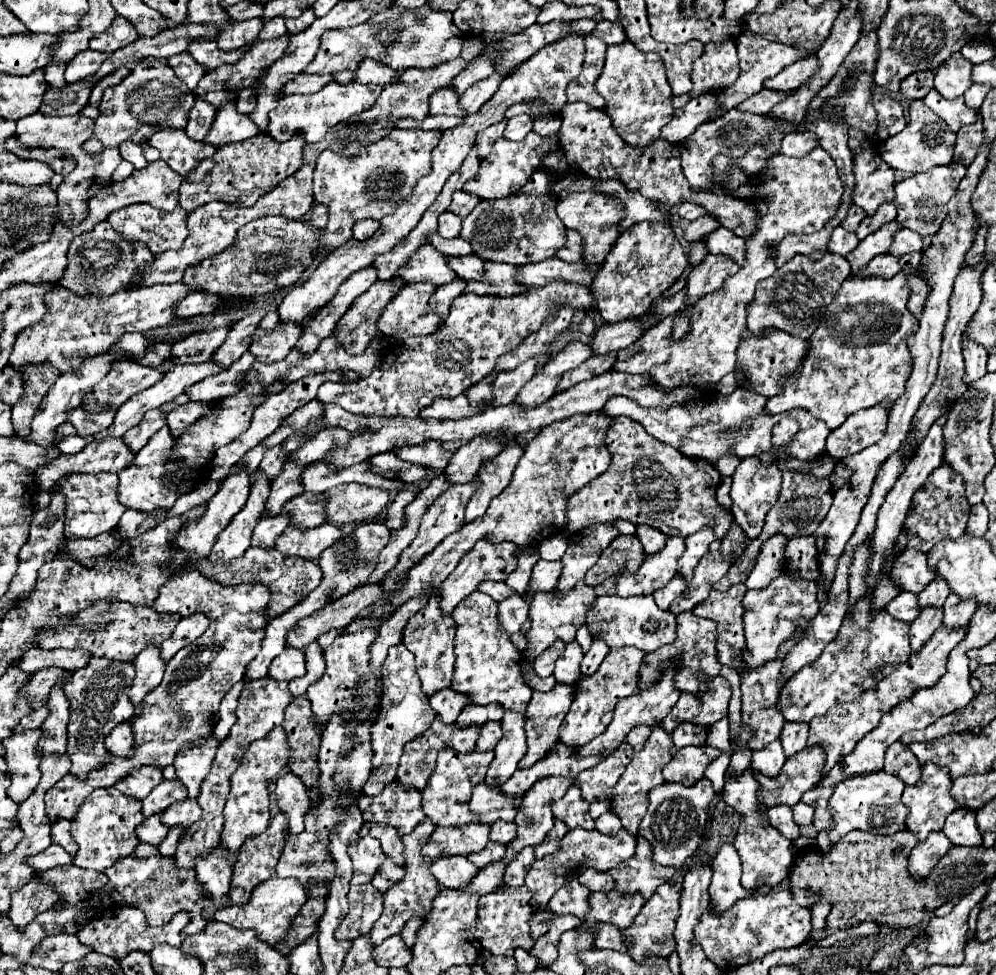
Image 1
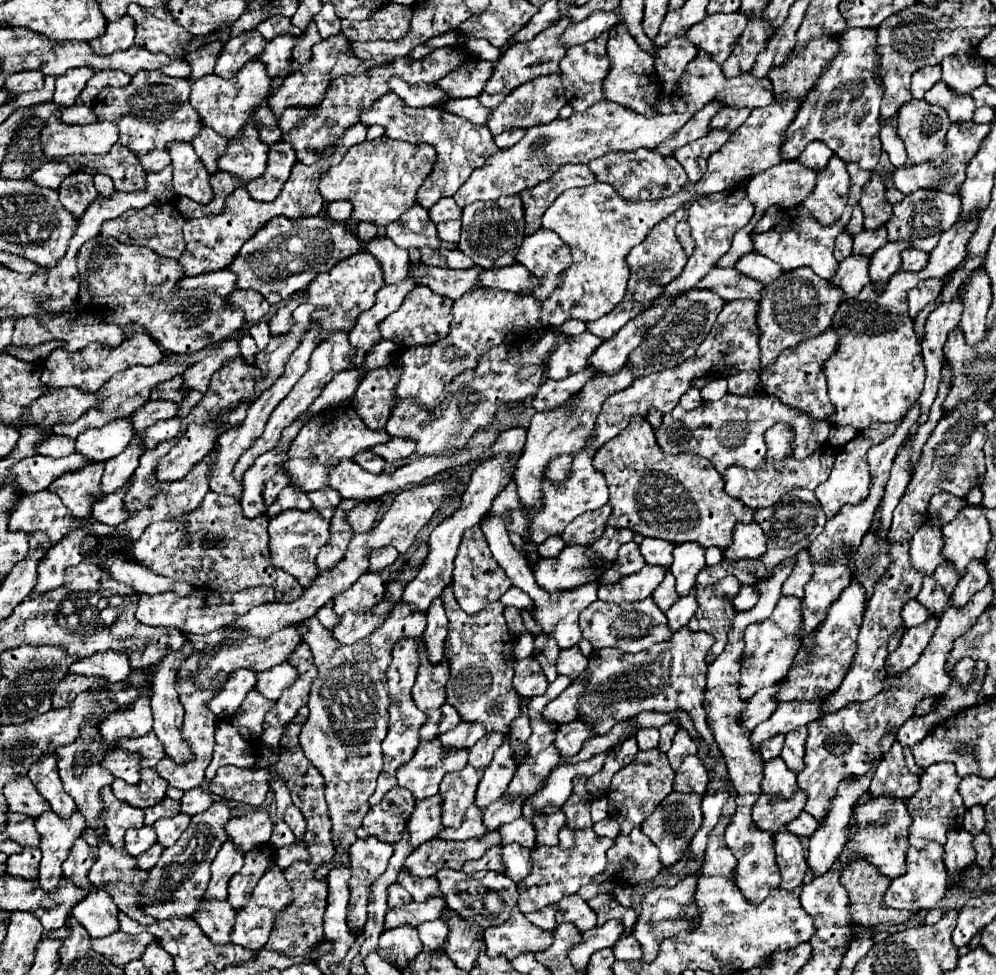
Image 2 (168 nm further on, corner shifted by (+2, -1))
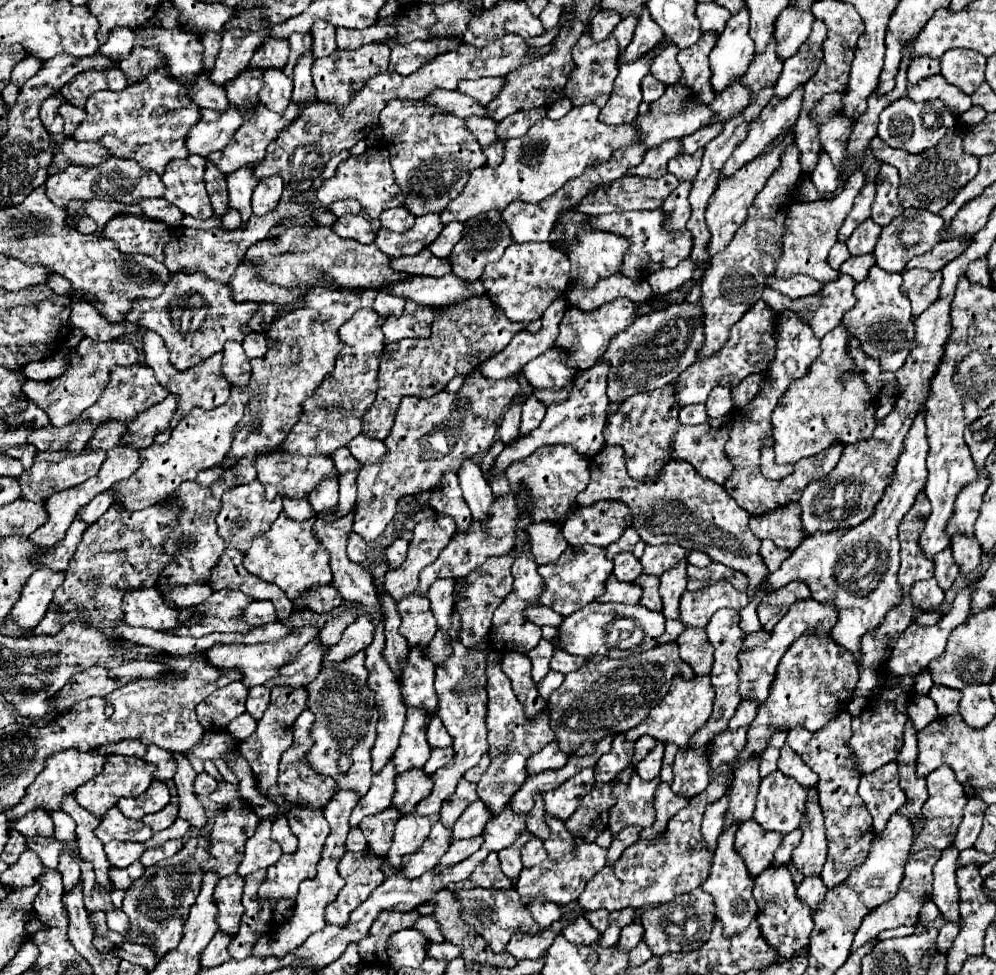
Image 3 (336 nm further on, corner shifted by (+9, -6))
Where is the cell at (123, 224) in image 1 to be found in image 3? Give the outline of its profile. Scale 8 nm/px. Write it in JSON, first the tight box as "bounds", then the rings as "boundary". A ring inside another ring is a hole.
{"bounds":[101,214,171,262],"boundary":[[[119,214],[107,222],[101,236],[113,240],[123,254],[147,254],[163,262],[163,248],[171,240],[171,228],[153,218]]]}

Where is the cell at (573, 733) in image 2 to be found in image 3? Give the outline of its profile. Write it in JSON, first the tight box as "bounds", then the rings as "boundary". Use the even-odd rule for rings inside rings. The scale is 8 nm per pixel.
{"bounds":[527,740,569,776],"boundary":[[[553,740],[551,744],[547,744],[547,748],[539,750],[535,756],[531,756],[531,760],[527,760],[527,772],[529,772],[529,776],[533,776],[543,770],[563,768],[567,764],[567,758],[569,756],[559,750],[559,742]]]}

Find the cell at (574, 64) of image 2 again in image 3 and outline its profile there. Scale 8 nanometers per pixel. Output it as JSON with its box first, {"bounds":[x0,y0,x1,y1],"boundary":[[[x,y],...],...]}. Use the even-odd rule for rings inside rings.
{"bounds":[563,34,619,108],"boundary":[[[585,34],[579,38],[579,42],[573,46],[573,62],[575,68],[563,86],[563,96],[573,102],[573,106],[583,106],[583,104],[597,104],[603,108],[611,96],[611,84],[617,76],[617,58],[619,58],[619,48],[615,48],[615,38],[607,36],[599,44],[591,44],[591,38]]]}

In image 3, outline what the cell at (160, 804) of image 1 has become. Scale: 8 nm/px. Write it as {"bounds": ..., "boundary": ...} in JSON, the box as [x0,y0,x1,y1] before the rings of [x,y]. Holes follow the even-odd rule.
{"bounds":[143,804,177,834],"boundary":[[[167,804],[161,812],[155,812],[155,814],[147,814],[143,816],[143,822],[153,830],[153,834],[169,828],[177,818],[177,806],[171,806]]]}

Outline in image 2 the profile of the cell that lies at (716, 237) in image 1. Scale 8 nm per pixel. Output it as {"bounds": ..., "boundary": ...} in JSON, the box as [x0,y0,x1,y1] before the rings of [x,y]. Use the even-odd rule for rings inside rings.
{"bounds":[734,251,784,285],"boundary":[[[756,251],[746,253],[744,257],[740,257],[734,267],[740,273],[744,273],[750,279],[756,279],[756,281],[760,281],[764,285],[770,285],[770,283],[774,283],[774,279],[784,275],[784,269],[778,263],[766,259],[764,255],[758,255]]]}

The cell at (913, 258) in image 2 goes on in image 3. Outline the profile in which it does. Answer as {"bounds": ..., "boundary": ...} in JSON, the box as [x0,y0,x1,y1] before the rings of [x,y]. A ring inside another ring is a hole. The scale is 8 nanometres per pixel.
{"bounds":[905,240,967,272],"boundary":[[[955,240],[939,242],[931,252],[925,252],[921,256],[911,258],[909,264],[905,266],[905,270],[909,270],[909,268],[923,268],[923,270],[929,270],[929,272],[937,272],[947,262],[951,262],[953,256],[959,256],[959,252],[963,252],[963,248],[967,248],[967,244],[955,244]]]}

